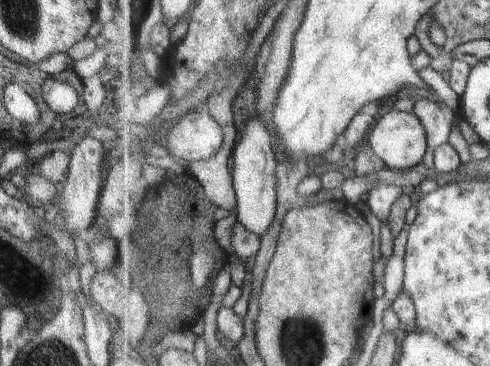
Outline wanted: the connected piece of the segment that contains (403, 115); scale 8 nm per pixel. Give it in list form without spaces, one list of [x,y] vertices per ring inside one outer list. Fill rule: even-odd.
[[[393,110],[385,114],[371,131],[368,143],[373,148],[378,161],[394,170],[416,168],[428,154],[429,136],[422,119],[414,112]]]

